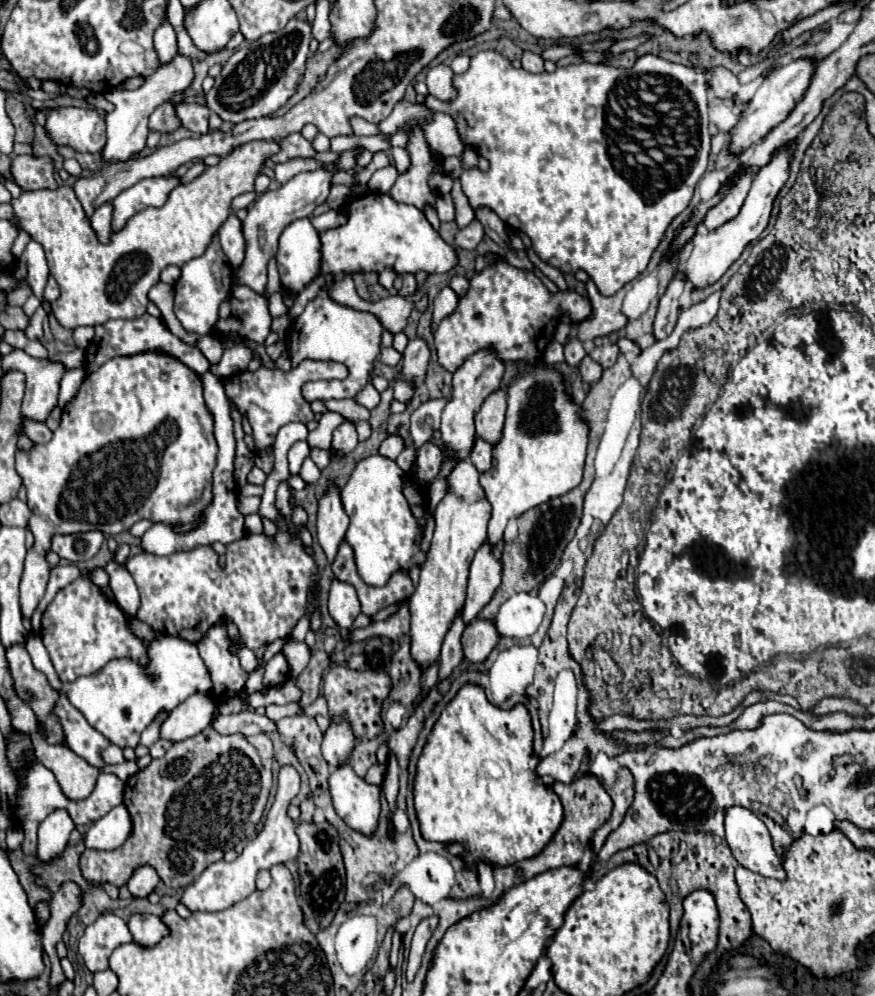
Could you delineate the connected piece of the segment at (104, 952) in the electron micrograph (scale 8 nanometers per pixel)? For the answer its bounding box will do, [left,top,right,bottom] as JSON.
[80,912,132,972]

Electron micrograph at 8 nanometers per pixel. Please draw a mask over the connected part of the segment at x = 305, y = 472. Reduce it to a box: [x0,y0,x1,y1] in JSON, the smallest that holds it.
[300,458,320,484]

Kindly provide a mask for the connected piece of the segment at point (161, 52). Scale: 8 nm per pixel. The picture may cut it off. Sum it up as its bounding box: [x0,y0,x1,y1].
[154,22,178,64]

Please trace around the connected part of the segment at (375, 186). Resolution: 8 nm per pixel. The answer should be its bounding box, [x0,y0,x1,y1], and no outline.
[368,166,398,194]

